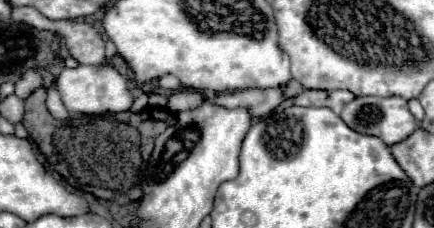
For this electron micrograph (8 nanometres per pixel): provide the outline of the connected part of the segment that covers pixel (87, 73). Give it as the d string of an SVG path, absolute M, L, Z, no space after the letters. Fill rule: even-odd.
M78 65L76 69L62 69L62 73L56 79L56 87L60 91L64 107L72 115L104 115L104 113L118 113L128 111L132 105L132 97L126 85L126 79L110 65L102 67L90 67L90 65Z

